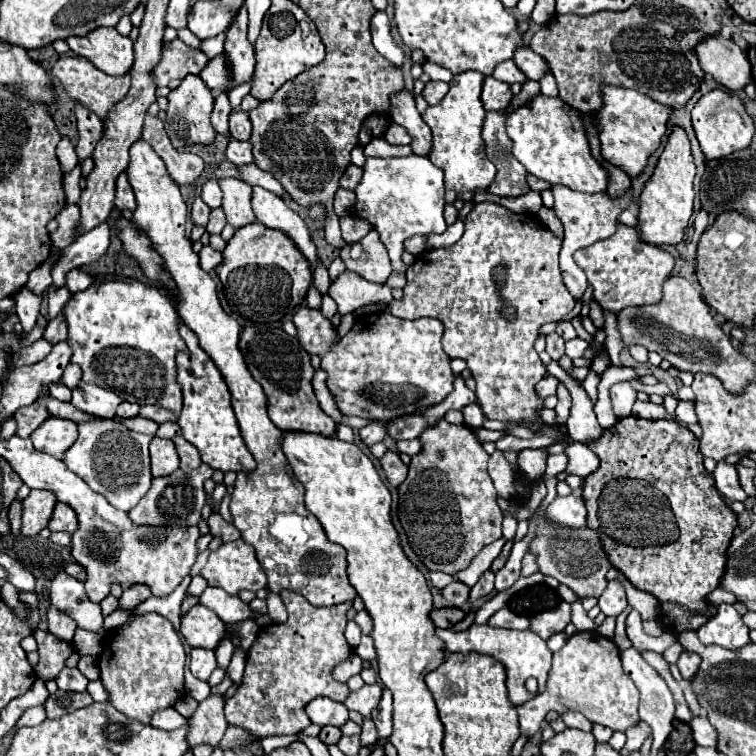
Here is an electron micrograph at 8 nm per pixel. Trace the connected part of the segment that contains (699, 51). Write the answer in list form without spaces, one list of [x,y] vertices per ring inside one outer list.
[[[704,38],[696,46],[696,56],[702,70],[728,90],[740,90],[750,82],[750,62],[730,38]]]

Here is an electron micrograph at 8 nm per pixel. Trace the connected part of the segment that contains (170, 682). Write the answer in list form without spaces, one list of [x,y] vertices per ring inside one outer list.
[[[148,612],[130,618],[116,632],[106,636],[106,650],[98,658],[100,682],[108,692],[108,704],[126,718],[150,724],[154,712],[172,708],[184,694],[186,650],[172,622],[162,614]]]

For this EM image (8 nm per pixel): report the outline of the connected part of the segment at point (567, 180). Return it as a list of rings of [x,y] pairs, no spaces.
[[[542,94],[536,96],[530,104],[520,106],[506,116],[506,132],[514,142],[512,154],[530,174],[550,184],[562,184],[590,194],[606,192],[610,184],[610,174],[604,164],[598,162],[590,152],[584,116],[592,114],[574,110],[560,98],[550,98]]]

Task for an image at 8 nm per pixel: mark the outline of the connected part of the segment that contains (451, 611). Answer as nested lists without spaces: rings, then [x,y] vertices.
[[[434,608],[430,612],[430,620],[434,622],[436,628],[452,628],[464,616],[466,616],[466,612],[458,610],[458,608]]]

